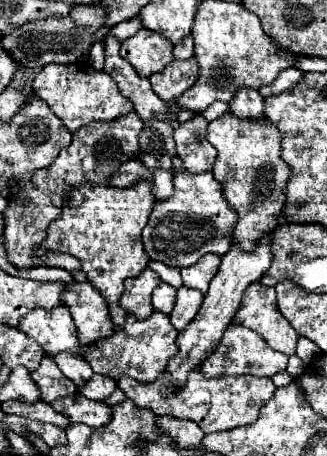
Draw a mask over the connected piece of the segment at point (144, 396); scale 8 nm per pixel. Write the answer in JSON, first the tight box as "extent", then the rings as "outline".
{"extent":[118,369,276,433],"outline":[[[200,369],[190,371],[188,381],[184,387],[174,387],[170,393],[164,393],[170,385],[168,373],[162,373],[156,381],[152,383],[142,383],[134,381],[130,377],[120,377],[118,387],[126,393],[128,399],[132,399],[138,407],[152,409],[156,415],[174,415],[178,419],[190,419],[200,425],[204,433],[212,431],[228,431],[240,425],[254,423],[258,419],[260,407],[274,395],[276,387],[272,379],[268,377],[216,377],[208,379],[202,375]]]}

